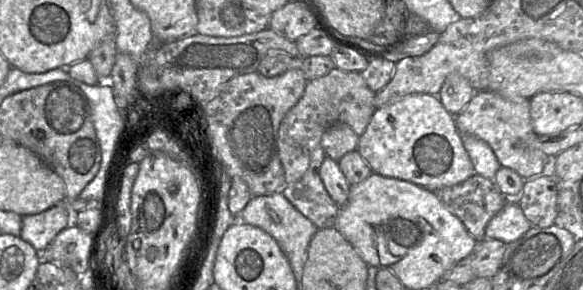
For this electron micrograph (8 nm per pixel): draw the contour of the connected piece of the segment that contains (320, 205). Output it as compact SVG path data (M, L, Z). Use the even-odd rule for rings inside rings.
M318 145L311 154L308 169L294 183L285 184L281 193L318 229L334 227L339 206L332 200L320 178L320 167L326 154Z

